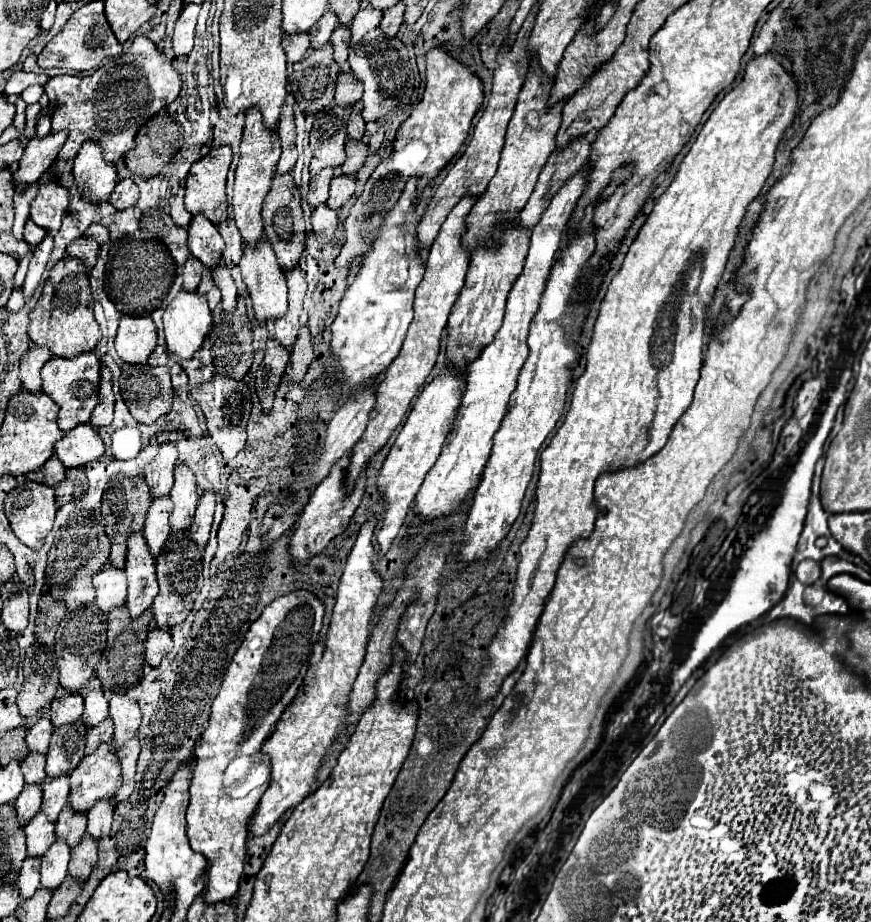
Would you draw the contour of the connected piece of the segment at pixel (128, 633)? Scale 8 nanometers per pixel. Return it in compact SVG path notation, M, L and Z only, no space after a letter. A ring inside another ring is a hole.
M116 606L108 612L108 644L96 666L96 676L102 682L104 690L112 694L124 694L140 680L144 666L144 642L148 636L148 624L152 616L154 614L150 608L142 612L138 618L132 618L126 606Z

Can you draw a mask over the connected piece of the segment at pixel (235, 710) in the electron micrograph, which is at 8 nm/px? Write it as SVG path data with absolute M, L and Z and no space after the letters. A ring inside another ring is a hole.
M296 590L294 594L288 594L268 604L262 616L250 626L240 650L236 650L236 656L232 658L232 664L228 666L228 672L224 676L222 688L212 702L210 724L202 732L202 740L194 750L190 806L186 812L190 846L194 852L200 852L208 860L208 884L204 890L204 902L208 904L230 902L238 892L238 882L246 856L248 822L264 790L268 788L270 778L268 756L262 754L262 744L304 684L304 676L310 666L312 646L318 642L318 632L322 628L322 618L322 602L308 590Z

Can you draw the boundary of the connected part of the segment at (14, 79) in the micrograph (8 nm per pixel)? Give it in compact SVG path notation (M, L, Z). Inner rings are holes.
M14 72L8 82L6 82L6 88L4 88L4 94L16 94L20 96L28 86L34 86L34 84L40 84L44 86L46 82L50 80L48 74L34 74L34 72Z

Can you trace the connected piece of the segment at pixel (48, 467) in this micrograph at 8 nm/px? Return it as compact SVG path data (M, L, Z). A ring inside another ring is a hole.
M52 454L52 458L48 458L48 462L44 464L44 468L32 472L32 474L26 474L28 480L36 480L36 482L44 482L46 486L50 488L56 488L62 480L64 480L64 472L66 468L62 466L62 462Z

